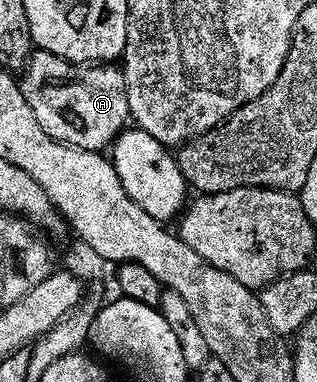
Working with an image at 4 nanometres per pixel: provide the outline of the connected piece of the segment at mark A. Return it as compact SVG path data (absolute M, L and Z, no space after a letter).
M37 49L20 84L27 105L31 105L31 113L35 113L35 121L39 121L45 132L60 143L101 153L112 148L122 131L130 126L127 81L120 66L68 63Z

